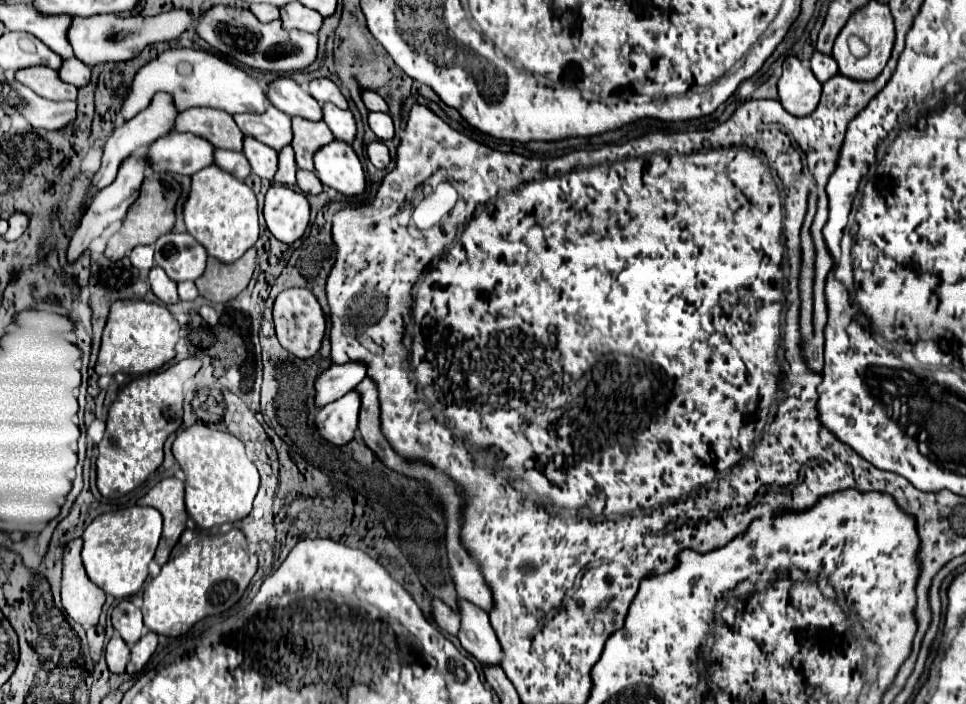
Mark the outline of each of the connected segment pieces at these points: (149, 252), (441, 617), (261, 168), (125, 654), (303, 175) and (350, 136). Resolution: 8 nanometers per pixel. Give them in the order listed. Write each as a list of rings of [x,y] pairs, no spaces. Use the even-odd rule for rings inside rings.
[[[137,246],[131,254],[129,254],[131,262],[135,268],[149,272],[153,268],[153,248],[151,246]]]
[[[433,600],[433,616],[441,630],[457,636],[457,632],[461,628],[461,618],[455,610],[451,610],[447,604],[441,604],[441,600]]]
[[[245,138],[243,154],[251,162],[253,174],[257,174],[265,180],[273,180],[273,176],[277,172],[277,150],[273,150],[271,146],[267,146],[255,138]]]
[[[115,634],[109,644],[107,644],[107,650],[105,650],[105,660],[107,660],[107,666],[111,672],[125,672],[125,666],[129,662],[129,646],[121,640],[119,634]]]
[[[307,170],[297,172],[297,186],[305,194],[321,194],[323,192],[321,180],[315,176],[315,172],[307,172]]]
[[[323,104],[323,120],[331,128],[331,132],[337,140],[347,142],[347,144],[351,144],[355,140],[357,124],[349,110],[339,110],[333,104]]]

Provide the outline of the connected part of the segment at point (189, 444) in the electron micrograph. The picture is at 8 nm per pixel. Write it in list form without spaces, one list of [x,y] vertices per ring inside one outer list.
[[[195,424],[181,430],[173,442],[173,456],[185,472],[185,504],[191,520],[199,528],[237,522],[251,512],[259,488],[257,466],[247,458],[245,446],[227,432]]]

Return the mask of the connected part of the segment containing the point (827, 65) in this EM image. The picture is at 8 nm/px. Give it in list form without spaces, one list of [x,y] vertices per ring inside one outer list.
[[[815,52],[811,58],[811,72],[815,74],[815,78],[825,84],[829,78],[833,78],[837,74],[837,64],[831,56],[821,56],[821,52]]]

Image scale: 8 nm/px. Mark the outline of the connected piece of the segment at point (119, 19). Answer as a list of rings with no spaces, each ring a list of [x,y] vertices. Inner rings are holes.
[[[173,10],[159,16],[117,16],[117,14],[95,14],[89,18],[75,16],[67,30],[69,44],[73,48],[75,58],[79,58],[87,66],[95,66],[97,62],[121,62],[135,58],[145,46],[155,42],[167,42],[179,38],[187,28],[191,28],[191,14],[187,10]]]

